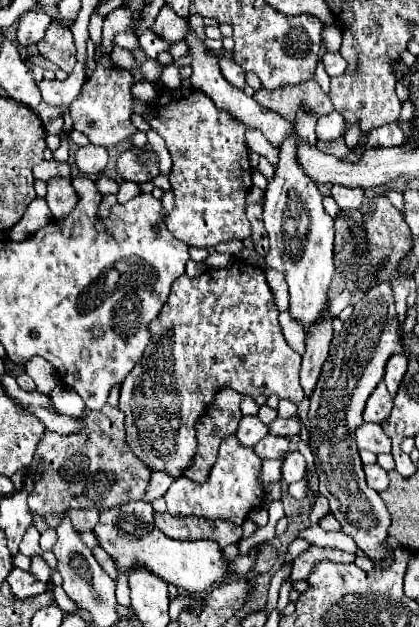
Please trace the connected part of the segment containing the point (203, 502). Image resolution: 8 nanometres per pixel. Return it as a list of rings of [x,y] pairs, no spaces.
[[[234,435],[228,439],[222,439],[218,461],[210,471],[208,483],[198,485],[186,477],[172,481],[170,489],[164,495],[168,513],[176,517],[196,515],[204,519],[226,519],[226,521],[232,521],[234,525],[242,525],[246,515],[264,503],[264,489],[258,483],[260,467],[262,467],[262,461],[256,457],[256,453],[248,447],[242,447]]]

